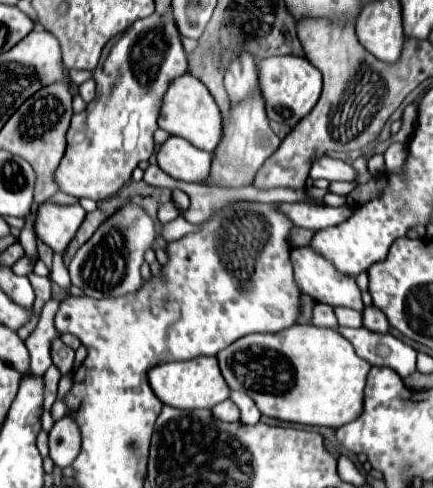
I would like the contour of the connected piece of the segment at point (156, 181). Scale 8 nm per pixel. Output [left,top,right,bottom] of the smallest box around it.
[144,164,176,188]

